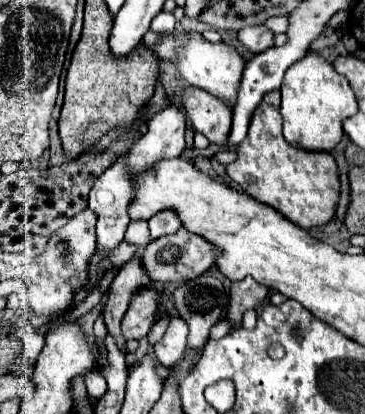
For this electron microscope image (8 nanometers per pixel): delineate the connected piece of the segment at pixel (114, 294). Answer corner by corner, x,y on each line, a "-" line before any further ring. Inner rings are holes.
135,256
129,264
125,264
121,268
121,272
113,278
113,282
109,286
109,298
103,306
103,320
105,320
107,332
115,338
117,348
123,354
127,354
127,352
125,352
125,340
121,336
121,318
129,306
131,296
135,296
135,292
139,292
141,288
145,288
149,284
151,284
151,280
143,272
139,256

